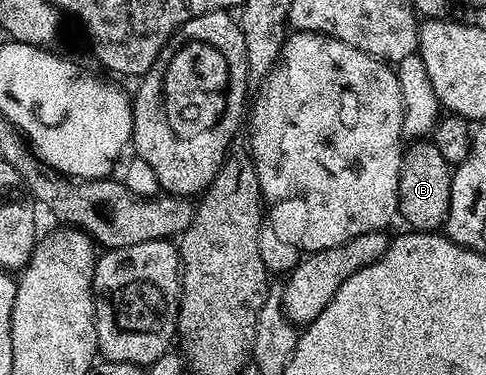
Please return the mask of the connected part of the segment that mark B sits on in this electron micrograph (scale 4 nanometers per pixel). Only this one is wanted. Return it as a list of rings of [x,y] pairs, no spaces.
[[[418,140],[405,147],[398,181],[398,213],[411,231],[438,232],[445,227],[452,184],[452,163],[440,156],[433,140]]]

